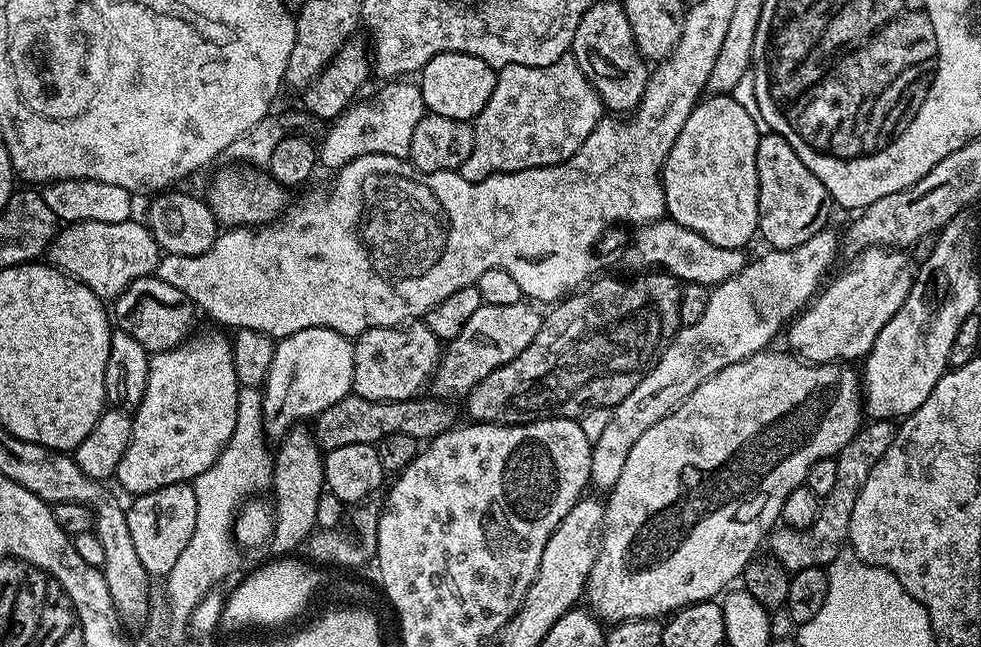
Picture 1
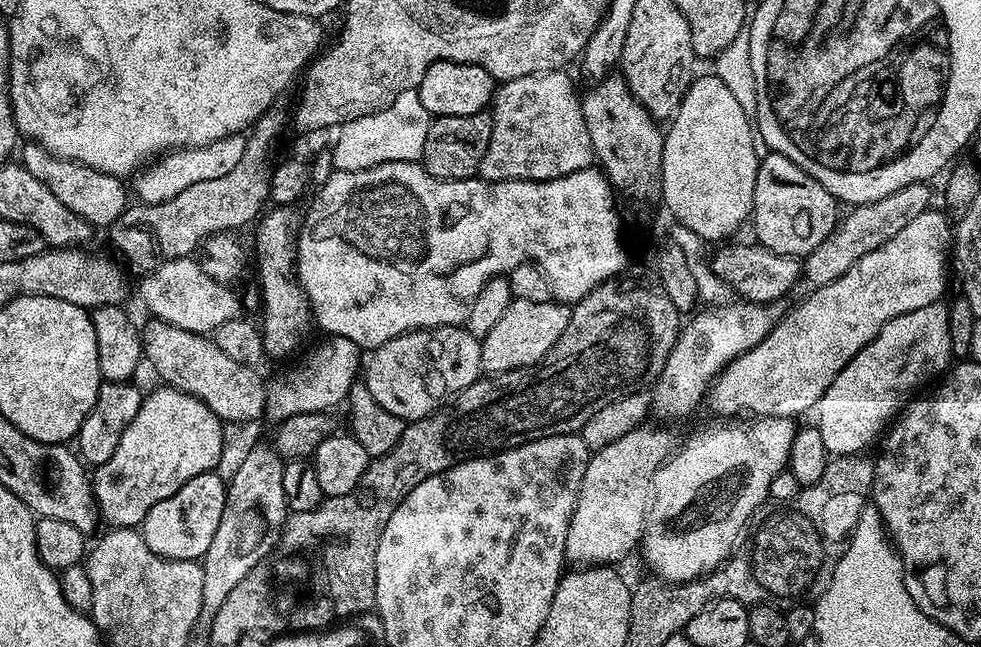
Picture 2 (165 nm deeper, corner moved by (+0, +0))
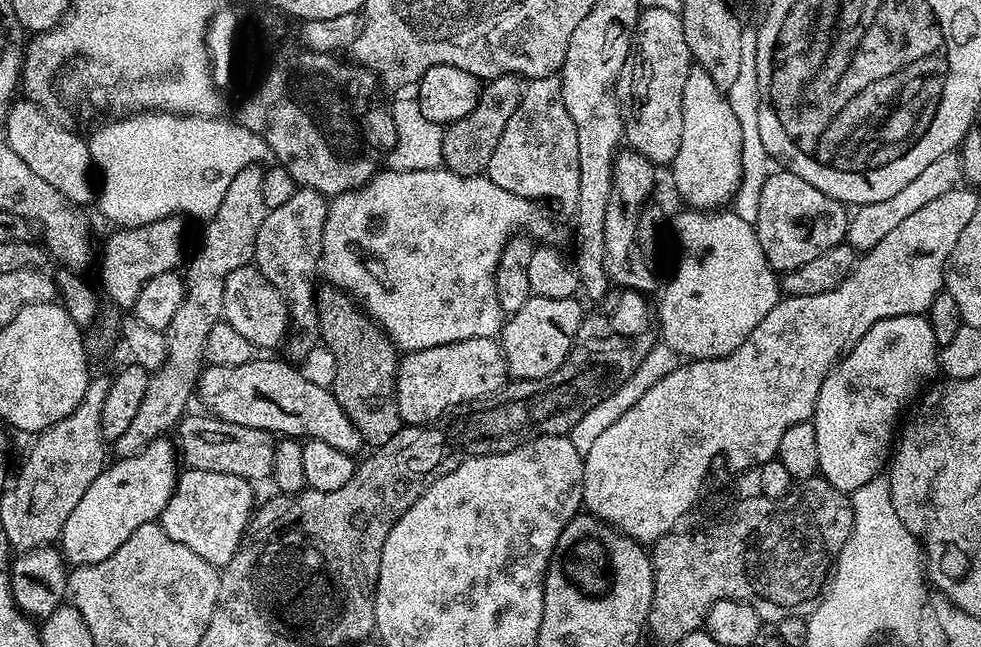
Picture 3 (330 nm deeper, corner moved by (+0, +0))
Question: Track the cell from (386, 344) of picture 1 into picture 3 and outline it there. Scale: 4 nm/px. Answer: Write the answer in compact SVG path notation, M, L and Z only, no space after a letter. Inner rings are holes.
M491 335L466 338L453 344L430 346L399 357L396 365L396 405L401 421L409 424L430 424L446 412L492 396L509 379L504 351Z

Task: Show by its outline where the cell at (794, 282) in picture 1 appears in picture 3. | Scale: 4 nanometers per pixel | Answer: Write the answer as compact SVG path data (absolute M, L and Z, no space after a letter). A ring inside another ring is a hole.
M954 151L942 154L942 158L930 162L930 166L926 166L926 170L922 170L922 174L918 174L918 178L914 178L914 182L902 186L902 190L898 190L898 194L886 198L886 202L859 205L851 213L846 243L857 253L869 252L874 246L878 246L878 242L882 242L882 238L886 238L886 234L892 233L905 218L910 218L910 214L915 214L917 210L922 210L922 206L927 206L929 202L942 198L942 194L950 194L950 190L954 190L961 183L962 174L961 153Z

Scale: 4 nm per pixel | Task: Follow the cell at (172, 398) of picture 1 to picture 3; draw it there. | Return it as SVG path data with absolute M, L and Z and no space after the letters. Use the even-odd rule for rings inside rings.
M171 439L150 442L138 454L115 462L105 466L90 482L90 490L82 494L78 506L66 518L66 526L62 526L58 547L69 565L97 564L110 558L138 526L159 521L166 502L170 502L178 475L178 449Z

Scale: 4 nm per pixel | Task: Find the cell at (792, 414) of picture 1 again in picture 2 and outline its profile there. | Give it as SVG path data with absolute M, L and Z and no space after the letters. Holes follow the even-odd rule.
M762 416L759 418L748 418L745 424L739 424L739 419L728 418L724 424L712 424L709 428L700 428L684 444L684 449L673 451L668 459L660 465L652 474L652 486L650 489L651 504L648 510L648 517L644 519L644 536L642 539L642 552L644 548L644 560L648 563L648 568L653 577L659 578L669 584L685 584L688 580L698 580L705 576L707 572L713 572L719 568L737 547L738 539L736 535L740 532L740 527L747 525L751 521L756 509L768 500L768 487L774 478L778 478L780 472L785 471L790 458L790 446L794 442L798 431L798 424L795 419L786 416Z

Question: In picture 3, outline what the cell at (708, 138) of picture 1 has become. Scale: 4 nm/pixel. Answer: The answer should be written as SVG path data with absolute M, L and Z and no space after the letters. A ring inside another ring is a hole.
M693 67L682 90L682 146L670 165L676 192L693 210L720 210L740 188L742 174L742 130L730 110L726 93L714 86L710 74Z

